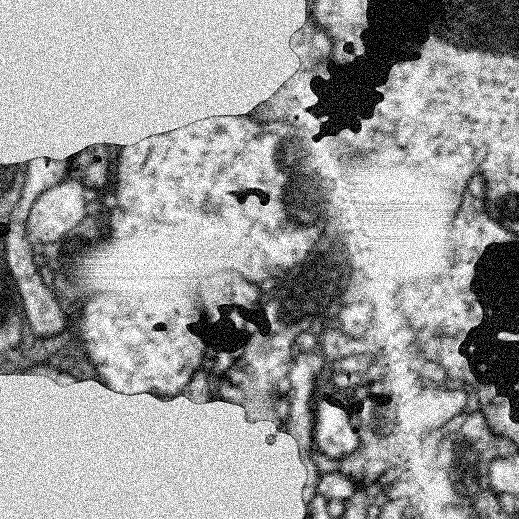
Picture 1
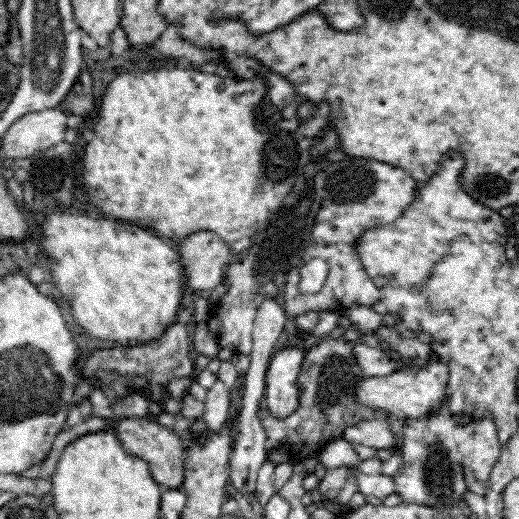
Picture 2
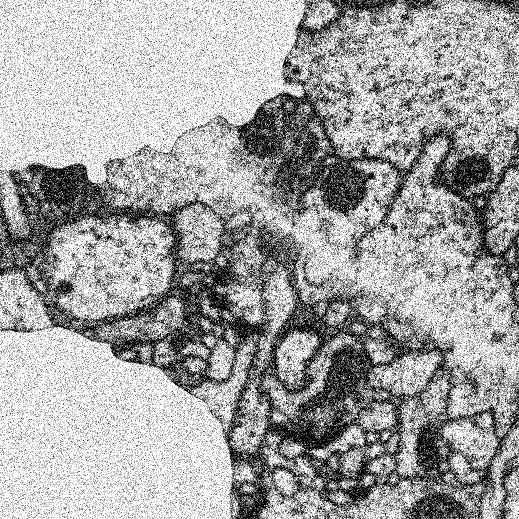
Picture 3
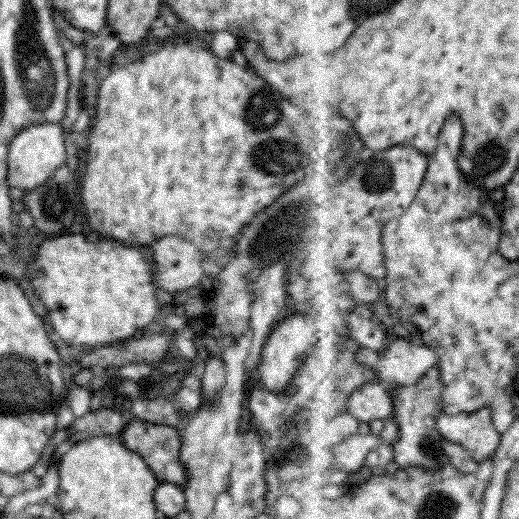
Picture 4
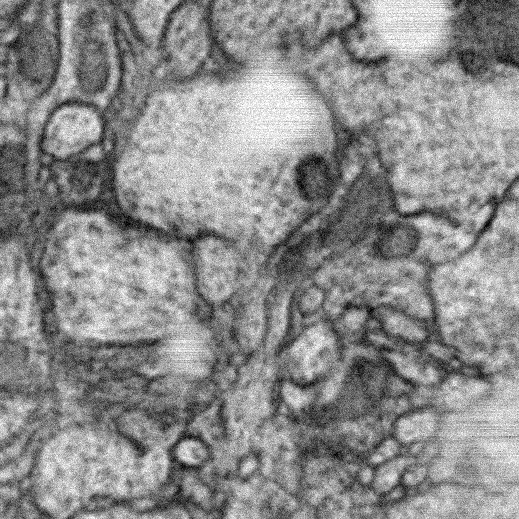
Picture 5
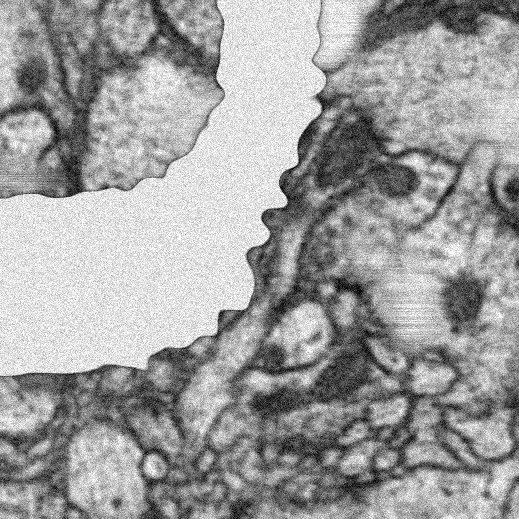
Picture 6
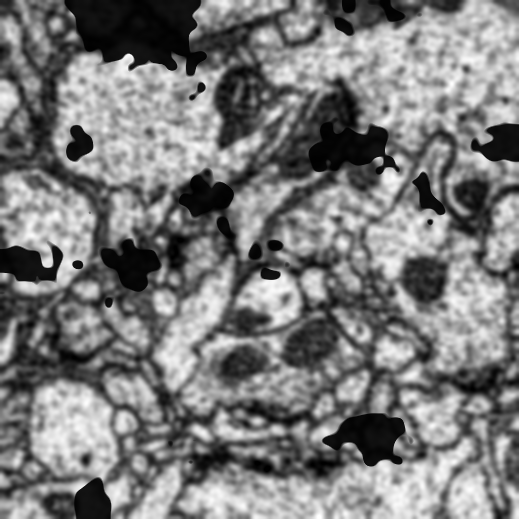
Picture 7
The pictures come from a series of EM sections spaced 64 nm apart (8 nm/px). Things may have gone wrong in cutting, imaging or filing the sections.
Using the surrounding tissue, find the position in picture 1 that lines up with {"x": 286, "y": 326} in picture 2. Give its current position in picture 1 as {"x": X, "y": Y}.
{"x": 329, "y": 371}

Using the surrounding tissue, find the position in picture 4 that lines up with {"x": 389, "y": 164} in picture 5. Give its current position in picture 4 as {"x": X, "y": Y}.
{"x": 354, "y": 115}

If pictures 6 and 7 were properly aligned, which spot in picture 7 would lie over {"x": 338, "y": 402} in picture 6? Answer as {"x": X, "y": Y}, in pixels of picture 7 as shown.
{"x": 306, "y": 368}

